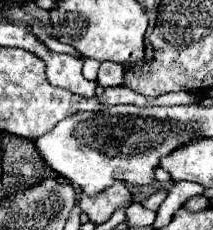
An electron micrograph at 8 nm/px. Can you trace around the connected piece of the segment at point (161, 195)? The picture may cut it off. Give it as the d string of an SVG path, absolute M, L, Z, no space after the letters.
M161 188L161 190L157 190L157 192L153 192L147 200L143 200L143 206L145 208L149 208L149 210L159 210L159 206L161 206L161 202L167 198L167 190L165 188Z

